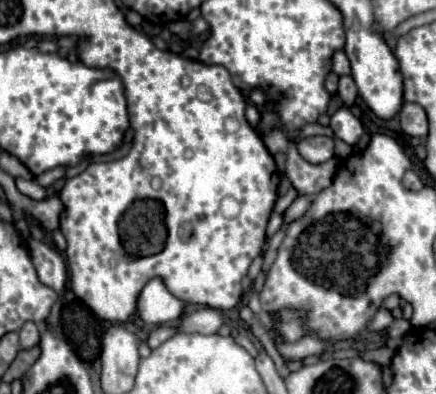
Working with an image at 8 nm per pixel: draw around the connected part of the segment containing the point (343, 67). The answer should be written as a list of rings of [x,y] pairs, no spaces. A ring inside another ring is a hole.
[[[335,50],[333,58],[331,58],[331,66],[333,66],[333,72],[335,74],[349,74],[349,60],[345,56],[343,50]]]

